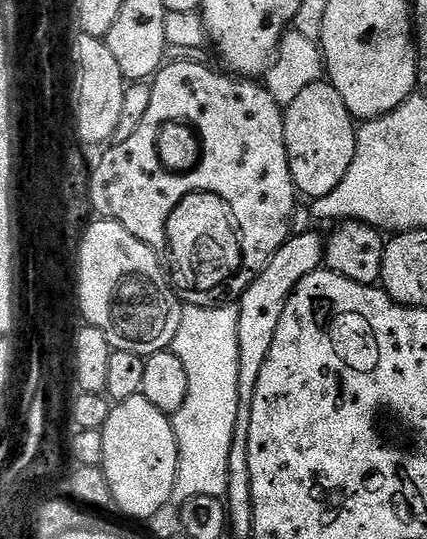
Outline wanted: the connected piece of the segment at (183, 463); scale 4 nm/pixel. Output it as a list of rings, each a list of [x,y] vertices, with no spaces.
[[[237,302],[223,307],[183,306],[180,329],[172,350],[188,373],[188,397],[172,417],[178,446],[178,468],[174,471],[173,502],[180,505],[192,497],[222,499],[228,489],[228,455],[236,433],[236,409],[240,401],[240,341]]]

